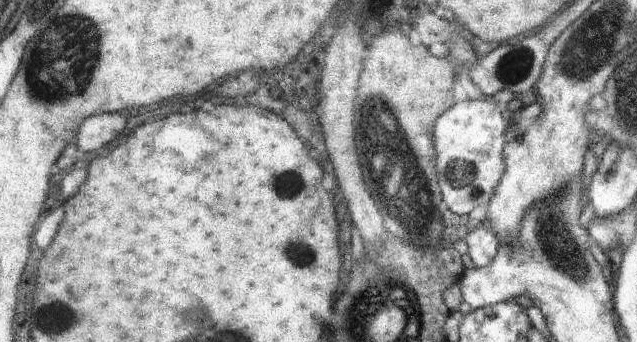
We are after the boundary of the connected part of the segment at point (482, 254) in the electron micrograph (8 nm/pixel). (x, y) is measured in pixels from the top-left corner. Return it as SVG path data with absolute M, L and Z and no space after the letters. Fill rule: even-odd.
M485 220L477 229L473 229L464 237L469 246L469 257L477 269L487 267L495 259L499 250L497 235L493 233L489 221Z

